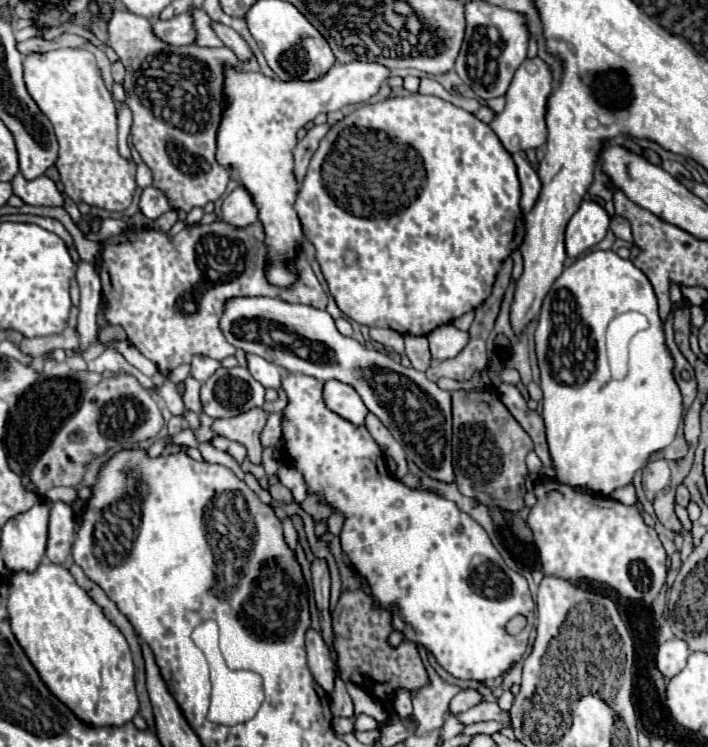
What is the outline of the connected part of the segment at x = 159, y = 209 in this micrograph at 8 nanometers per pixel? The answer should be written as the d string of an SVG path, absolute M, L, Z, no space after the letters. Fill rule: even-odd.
M146 187L140 197L140 211L148 219L158 219L162 213L172 211L172 205L168 203L168 197L158 187Z

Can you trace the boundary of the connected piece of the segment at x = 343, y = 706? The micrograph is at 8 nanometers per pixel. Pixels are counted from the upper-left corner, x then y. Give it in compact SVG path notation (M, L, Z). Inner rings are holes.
M338 677L336 679L336 689L330 697L330 705L332 705L332 713L336 717L352 717L354 715L354 705L352 705L352 699L344 687L344 681Z

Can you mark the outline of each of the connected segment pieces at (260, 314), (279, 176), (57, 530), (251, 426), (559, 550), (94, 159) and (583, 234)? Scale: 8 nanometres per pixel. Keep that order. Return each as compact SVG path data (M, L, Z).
M238 297L226 303L224 315L220 319L220 327L226 335L226 339L246 353L254 353L264 357L266 361L288 369L290 373L304 373L312 375L318 381L338 379L342 383L348 383L356 389L356 393L362 397L368 411L372 411L392 433L392 437L402 443L406 451L406 459L416 463L420 471L424 471L428 477L454 483L454 471L452 471L452 451L450 451L450 439L452 439L452 397L448 391L442 391L436 383L428 381L428 377L422 371L414 371L408 367L402 367L386 353L366 349L352 337L344 337L336 325L334 319L320 309L308 307L308 305L294 305L286 303L282 299L270 299L270 297Z
M336 63L328 75L324 75L318 81L280 81L264 77L262 73L242 73L228 69L226 71L226 99L230 101L228 109L222 115L220 131L218 131L218 153L216 159L222 165L228 165L240 173L242 185L252 193L254 203L258 205L258 219L264 223L266 233L266 245L268 245L268 281L280 287L288 287L296 281L296 275L286 269L286 261L296 255L298 243L302 241L302 225L294 211L294 199L298 193L298 181L294 179L294 159L292 149L296 145L296 133L300 127L304 127L308 121L312 121L318 113L330 113L338 111L346 105L364 103L370 97L374 97L380 89L380 85L390 77L390 69L378 63Z
M56 501L50 509L50 529L48 529L48 545L46 557L52 563L64 563L72 551L74 543L74 515L72 507Z
M250 409L250 413L240 413L238 417L216 419L214 431L222 437L228 437L232 441L246 445L248 459L252 463L260 463L260 455L262 455L260 433L266 425L266 419L268 419L268 413L264 409Z
M538 477L532 485L536 495L534 507L530 507L530 515L526 525L532 529L534 543L540 553L542 571L546 575L558 575L564 579L588 579L596 583L610 585L622 599L626 601L642 601L650 605L662 591L666 583L666 551L652 527L644 523L644 507L640 501L634 505L624 505L616 499L598 497L590 493L578 493L568 485L558 483L552 477Z
M56 49L44 55L28 55L24 57L24 81L30 97L36 101L40 111L48 117L58 137L58 159L56 167L60 173L60 181L64 183L64 193L88 205L106 209L106 211L124 211L130 207L134 191L136 191L136 163L132 159L124 159L118 153L118 123L116 123L116 105L112 101L110 91L104 87L102 77L98 75L96 59L86 49Z
M582 201L566 227L566 255L578 257L590 247L598 245L608 231L610 217L594 201Z

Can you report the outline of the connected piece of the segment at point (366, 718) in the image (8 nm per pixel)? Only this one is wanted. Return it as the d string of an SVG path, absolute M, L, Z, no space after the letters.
M358 715L356 717L356 725L354 725L356 731L372 731L376 727L378 727L378 721L374 717L370 717L370 715Z

